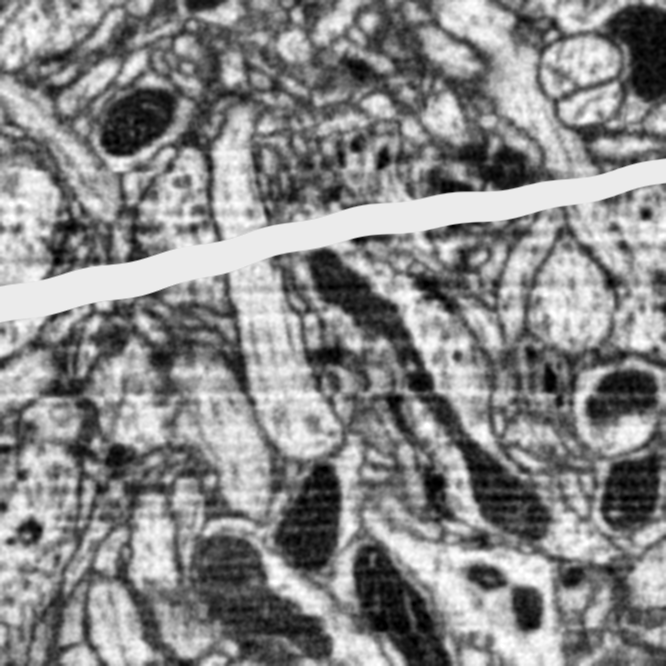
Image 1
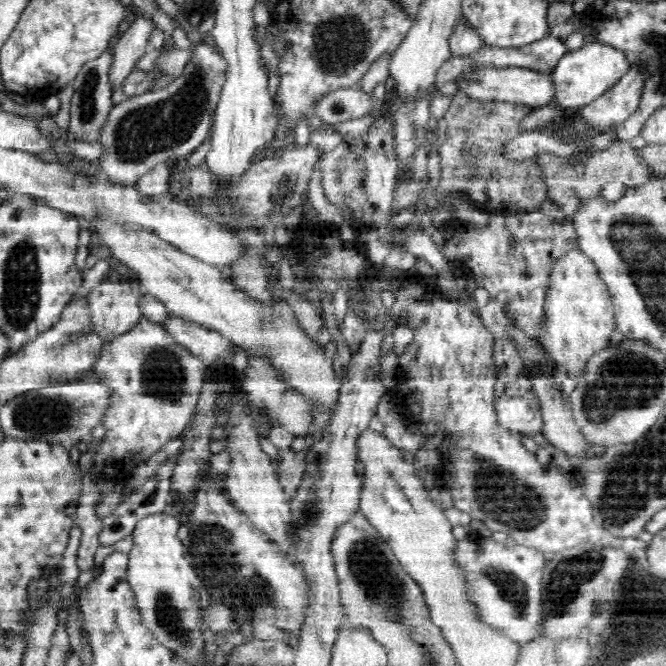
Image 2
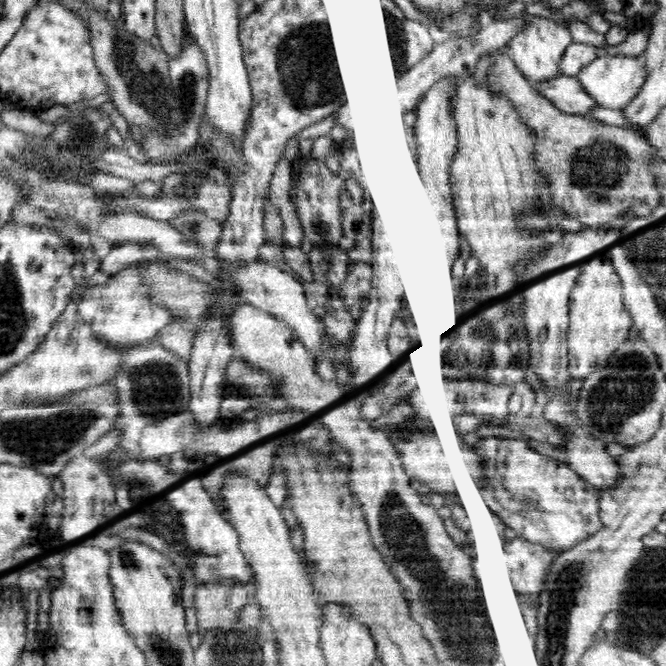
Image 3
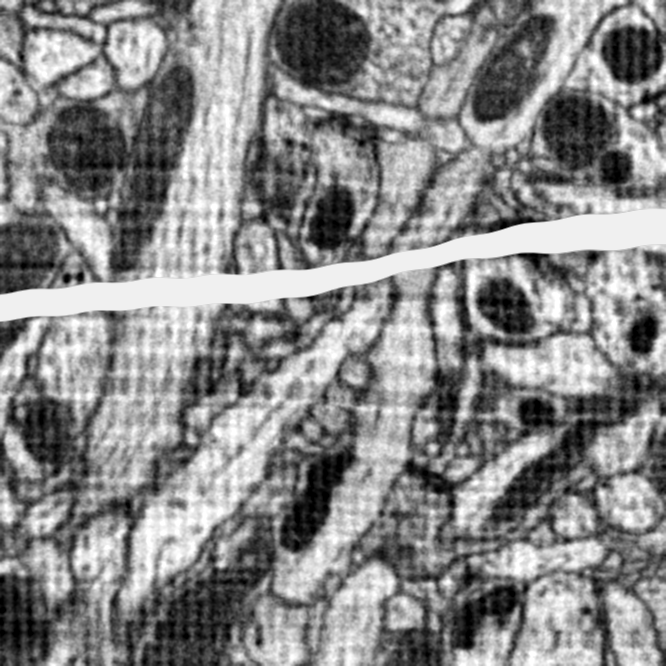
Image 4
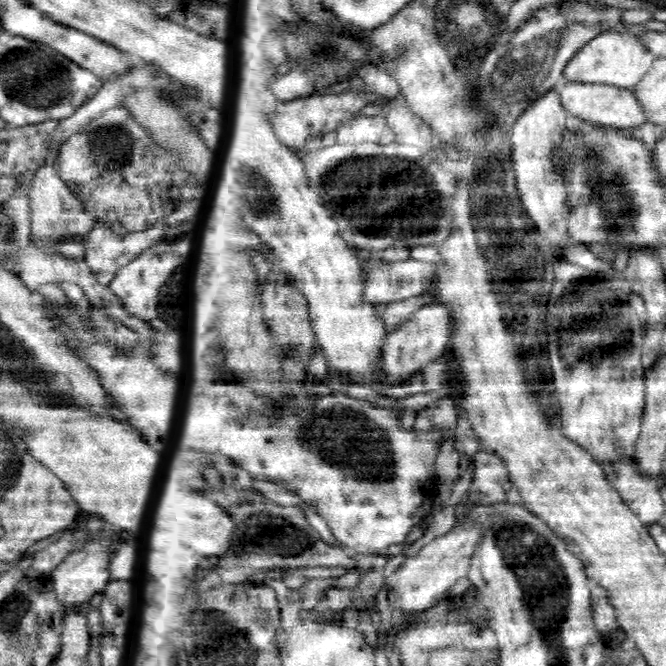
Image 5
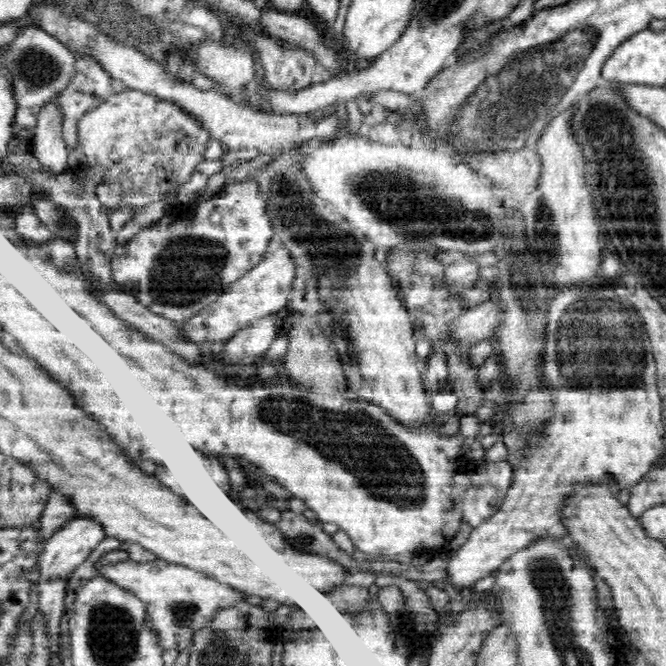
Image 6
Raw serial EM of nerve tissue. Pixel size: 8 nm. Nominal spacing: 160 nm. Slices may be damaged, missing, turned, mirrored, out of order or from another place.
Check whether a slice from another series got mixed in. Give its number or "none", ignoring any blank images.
none

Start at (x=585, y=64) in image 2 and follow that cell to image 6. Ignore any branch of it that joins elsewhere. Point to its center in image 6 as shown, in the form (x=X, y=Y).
(x=647, y=58)

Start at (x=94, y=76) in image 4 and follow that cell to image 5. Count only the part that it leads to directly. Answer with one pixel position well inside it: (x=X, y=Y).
(x=600, y=105)

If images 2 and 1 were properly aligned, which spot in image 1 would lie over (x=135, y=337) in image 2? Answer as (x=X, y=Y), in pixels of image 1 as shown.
(x=138, y=352)

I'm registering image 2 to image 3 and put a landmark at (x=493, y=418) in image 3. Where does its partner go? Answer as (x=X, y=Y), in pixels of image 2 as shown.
(x=492, y=431)

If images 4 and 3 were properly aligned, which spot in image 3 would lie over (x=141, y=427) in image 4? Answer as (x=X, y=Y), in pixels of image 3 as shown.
(x=526, y=408)

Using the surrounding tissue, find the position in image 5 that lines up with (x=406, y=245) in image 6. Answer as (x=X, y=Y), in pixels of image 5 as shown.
(x=377, y=245)

